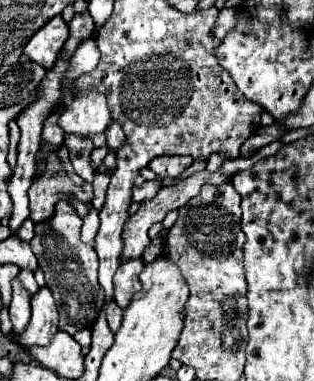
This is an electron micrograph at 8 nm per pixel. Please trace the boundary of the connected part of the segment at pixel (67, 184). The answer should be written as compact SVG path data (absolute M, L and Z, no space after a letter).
M57 151L53 155L41 155L37 153L37 161L45 161L45 175L37 175L29 187L29 201L31 201L31 221L35 223L45 223L53 217L55 205L65 199L71 203L71 199L77 199L85 205L91 205L93 201L93 189L91 183L75 185L65 167L63 161L59 159Z

